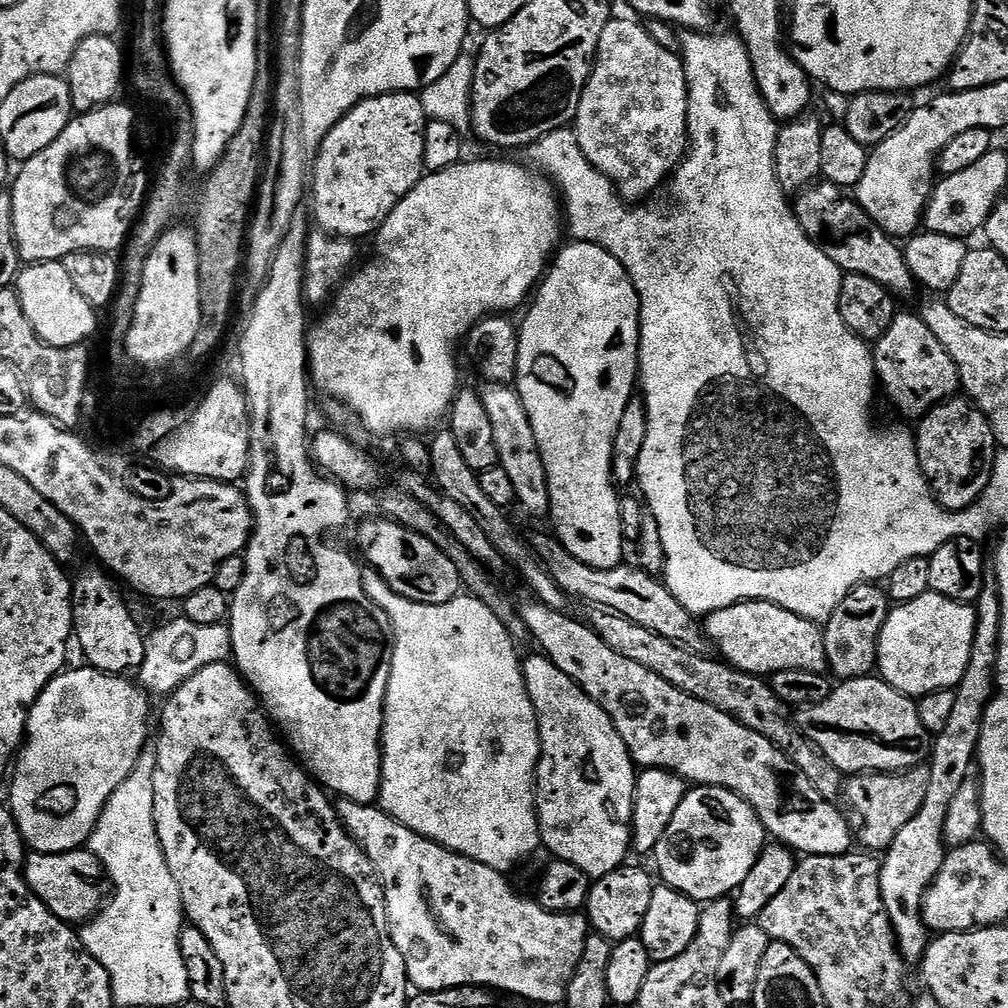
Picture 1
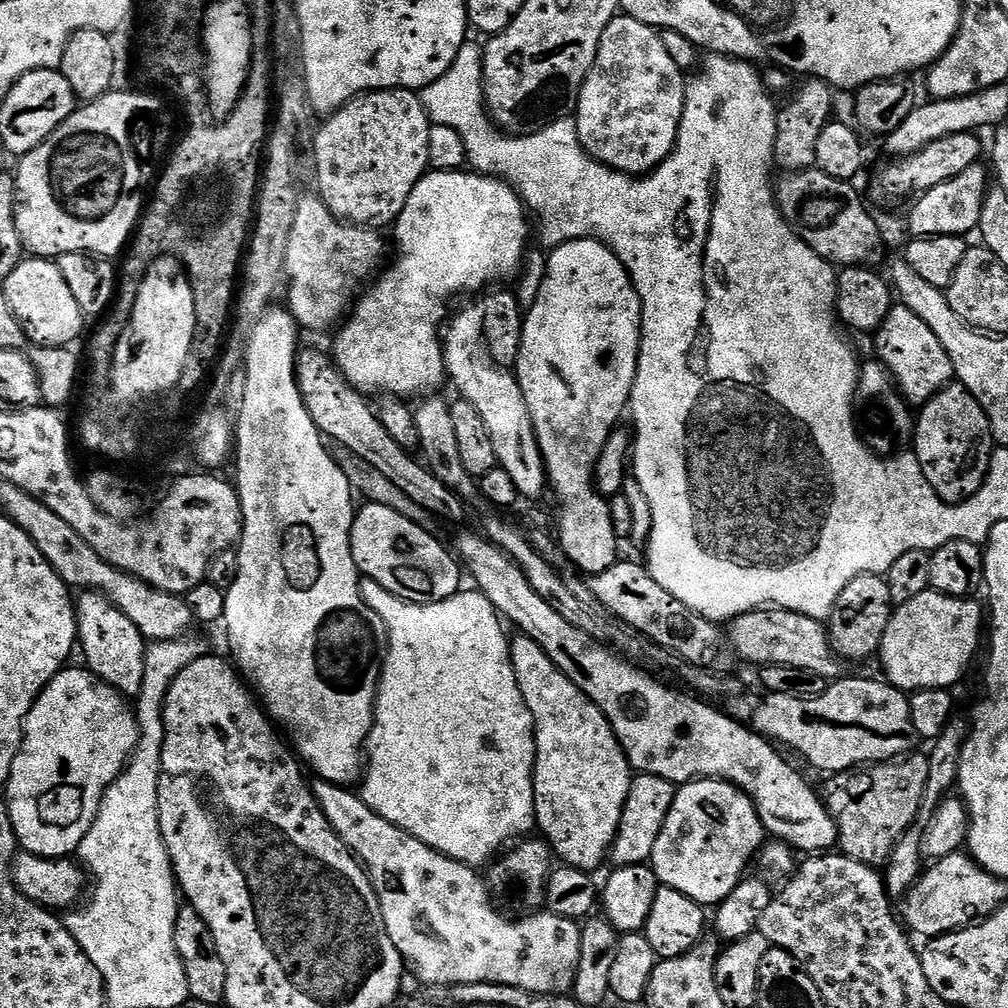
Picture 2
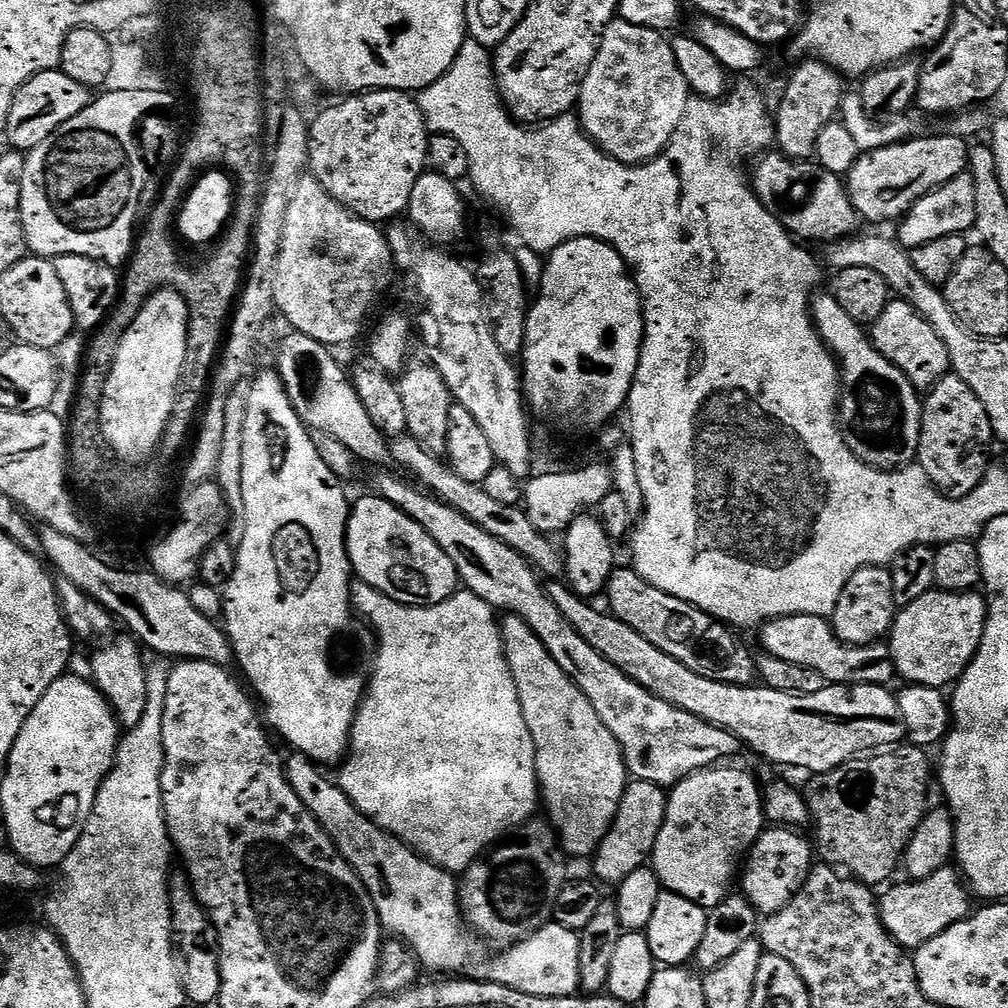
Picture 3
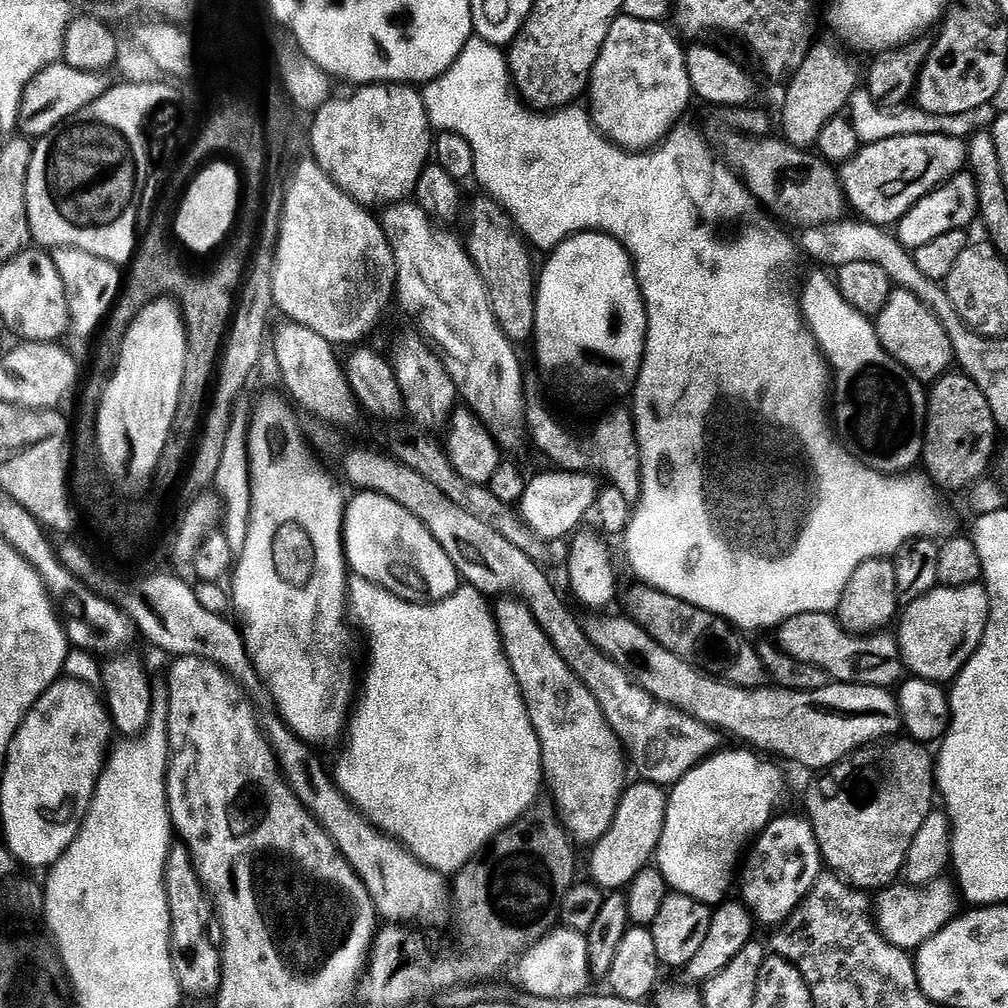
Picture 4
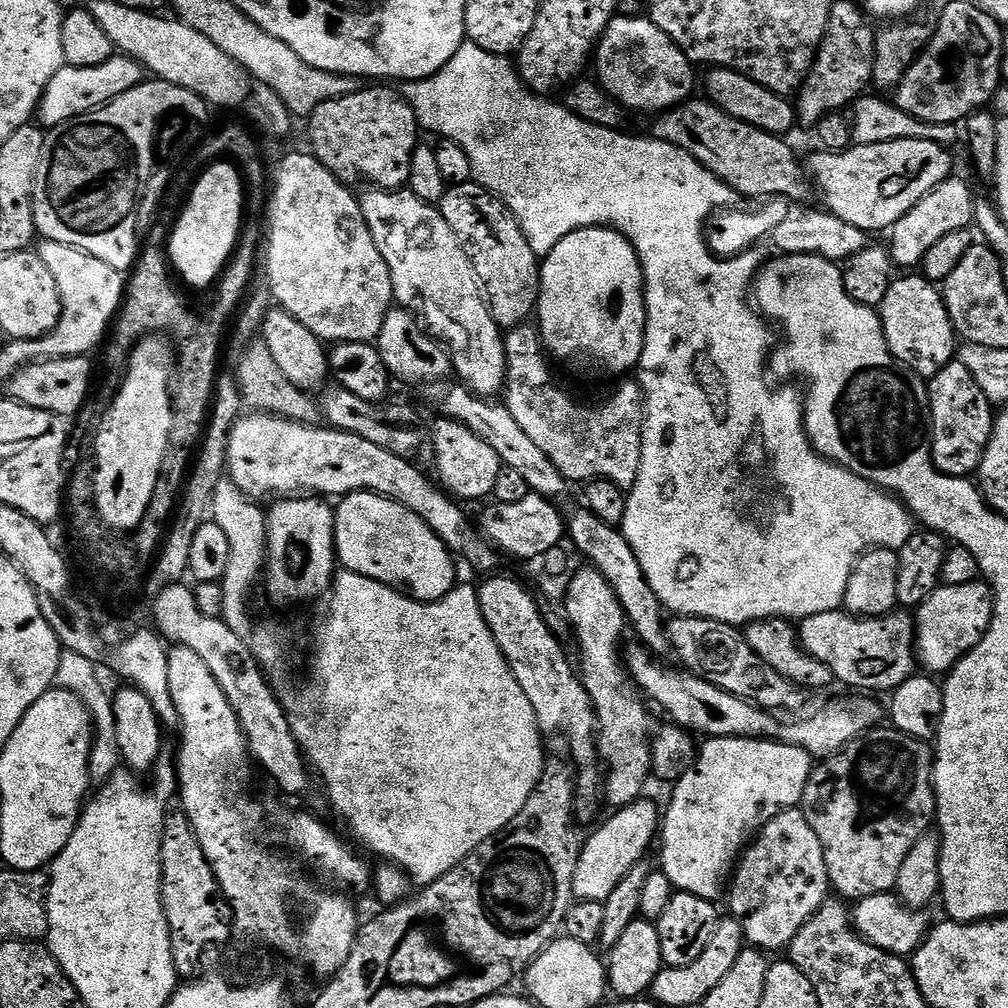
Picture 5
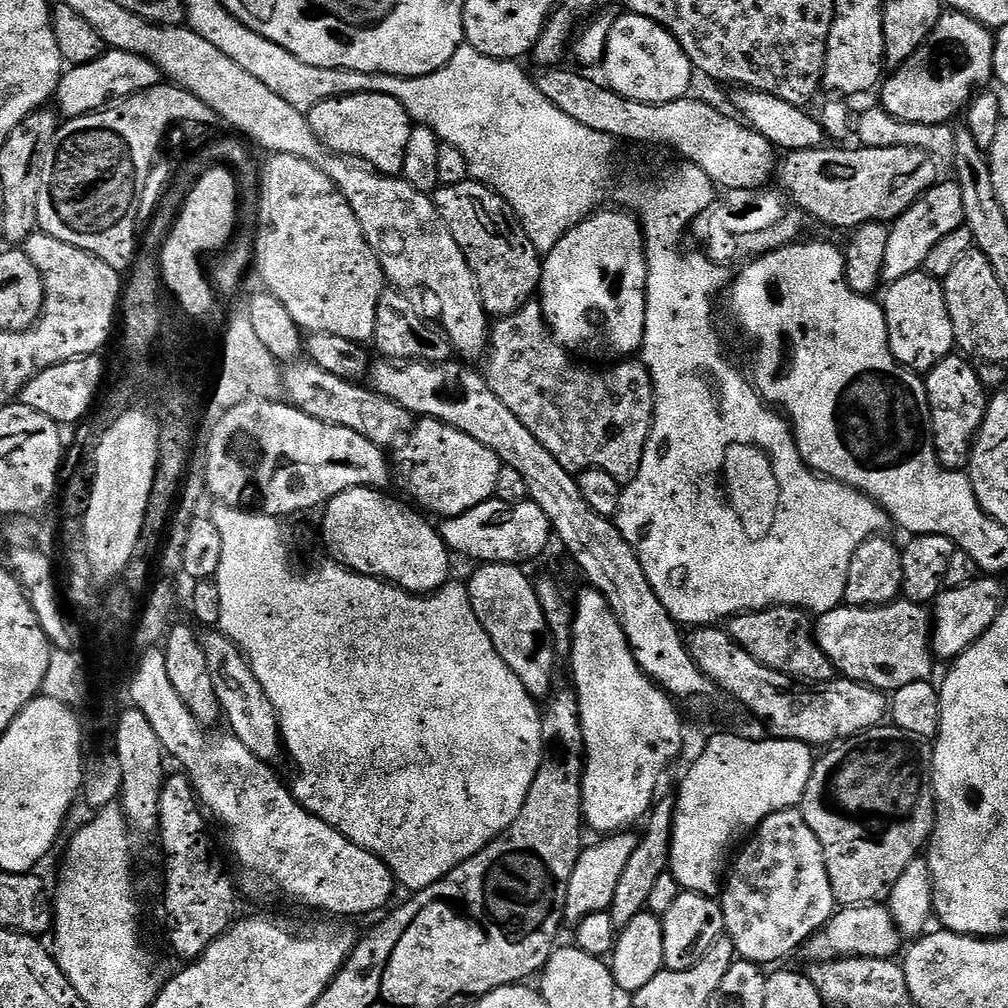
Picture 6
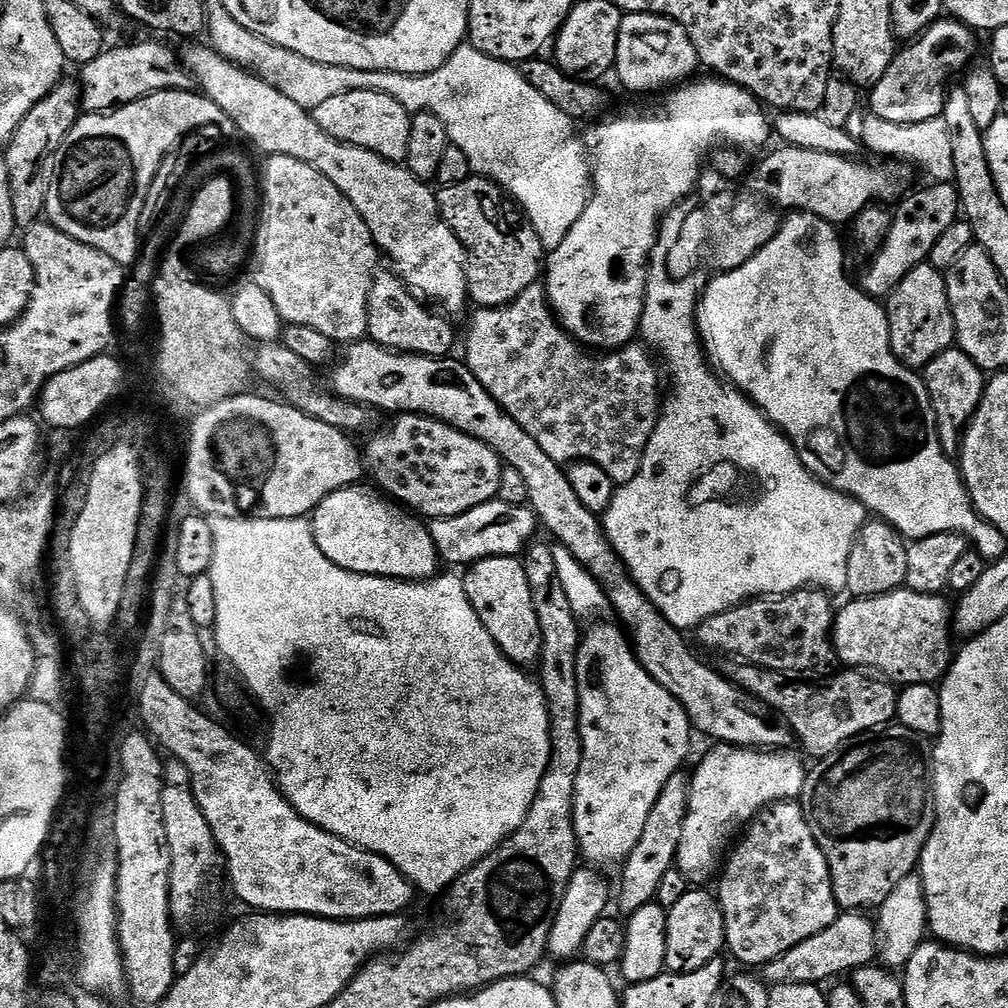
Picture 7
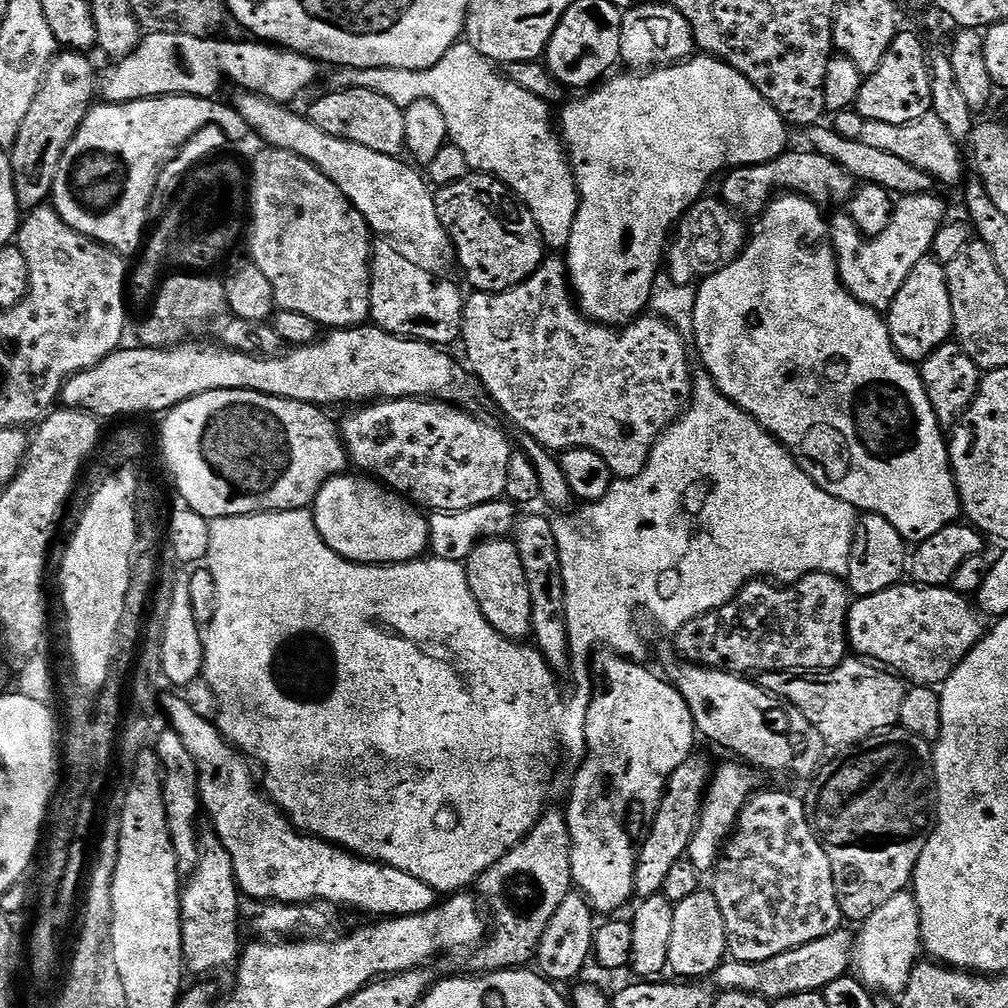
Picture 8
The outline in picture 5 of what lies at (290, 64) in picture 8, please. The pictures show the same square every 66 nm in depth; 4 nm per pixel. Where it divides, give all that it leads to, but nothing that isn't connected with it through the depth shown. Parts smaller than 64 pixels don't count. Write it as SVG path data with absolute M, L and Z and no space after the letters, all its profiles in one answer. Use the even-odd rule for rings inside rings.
M113 54L106 62L102 62L102 66L62 67L44 88L38 109L39 123L48 130L57 128L58 125L73 120L75 116L84 116L109 104L115 96L126 94L126 90L134 90L134 86L142 83L145 76L145 69L123 54Z

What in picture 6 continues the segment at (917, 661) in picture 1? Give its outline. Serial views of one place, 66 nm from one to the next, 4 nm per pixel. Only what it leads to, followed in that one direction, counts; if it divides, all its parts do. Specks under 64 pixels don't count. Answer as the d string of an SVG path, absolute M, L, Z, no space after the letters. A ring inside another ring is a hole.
M977 578L961 588L945 588L934 601L932 616L932 650L937 657L951 662L961 656L995 622L1002 605L1006 603L1004 588L996 578Z

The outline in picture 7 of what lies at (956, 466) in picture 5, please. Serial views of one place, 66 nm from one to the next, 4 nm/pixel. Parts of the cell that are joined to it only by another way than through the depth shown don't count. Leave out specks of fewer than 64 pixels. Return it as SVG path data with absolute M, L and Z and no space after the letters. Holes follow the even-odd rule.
M958 346L946 349L934 362L922 369L922 379L934 410L936 429L942 450L947 456L955 457L960 451L964 429L972 422L984 393L986 373Z

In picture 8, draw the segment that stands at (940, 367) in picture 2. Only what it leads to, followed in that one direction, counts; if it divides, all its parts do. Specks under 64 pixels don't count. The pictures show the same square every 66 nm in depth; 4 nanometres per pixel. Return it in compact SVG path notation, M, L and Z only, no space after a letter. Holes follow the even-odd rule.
M926 258L910 270L910 278L902 282L902 290L886 313L892 345L904 360L923 362L934 350L949 343L954 336L954 310L950 306L948 269L935 258Z

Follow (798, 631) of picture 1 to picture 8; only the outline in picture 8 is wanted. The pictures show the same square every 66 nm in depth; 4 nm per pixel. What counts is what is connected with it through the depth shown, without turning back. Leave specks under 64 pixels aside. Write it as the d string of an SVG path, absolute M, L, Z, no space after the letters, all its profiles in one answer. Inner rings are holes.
M901 582L890 590L882 590L882 594L870 594L851 601L848 609L848 642L857 657L867 658L913 685L940 686L984 637L984 623L986 617L979 607L951 586L924 588L921 584Z

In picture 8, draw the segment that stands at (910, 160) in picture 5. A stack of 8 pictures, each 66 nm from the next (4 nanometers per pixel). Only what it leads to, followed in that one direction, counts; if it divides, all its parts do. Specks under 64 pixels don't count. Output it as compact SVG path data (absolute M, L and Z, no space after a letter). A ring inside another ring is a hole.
M785 150L781 156L770 162L747 164L744 168L731 169L720 184L719 199L740 218L747 218L746 216L758 218L777 195L778 190L783 190L788 194L805 196L808 200L813 200L821 206L827 206L831 200L844 202L851 197L854 191L854 181L842 166L838 166L832 160L827 160L825 156L821 156L815 150L792 151Z

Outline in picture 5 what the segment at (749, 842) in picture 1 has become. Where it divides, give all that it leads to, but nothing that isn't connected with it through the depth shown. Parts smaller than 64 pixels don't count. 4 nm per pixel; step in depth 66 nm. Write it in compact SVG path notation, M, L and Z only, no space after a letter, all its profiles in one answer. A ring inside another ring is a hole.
M719 736L709 737L701 745L697 756L695 757L694 763L687 772L675 783L675 788L670 804L665 809L660 831L660 843L662 842L662 852L660 854L661 871L665 872L668 878L670 878L673 887L677 891L693 893L696 897L706 898L707 900L717 901L718 896L725 891L729 876L740 858L743 850L747 847L747 844L751 841L751 838L761 828L769 823L774 817L780 812L784 812L787 809L795 808L799 805L801 798L804 797L805 788L808 785L809 778L812 776L814 771L814 758L809 754L808 751L802 750L801 747L794 746L793 744L785 744L781 740L769 740L766 738L757 737L739 737L739 736Z

